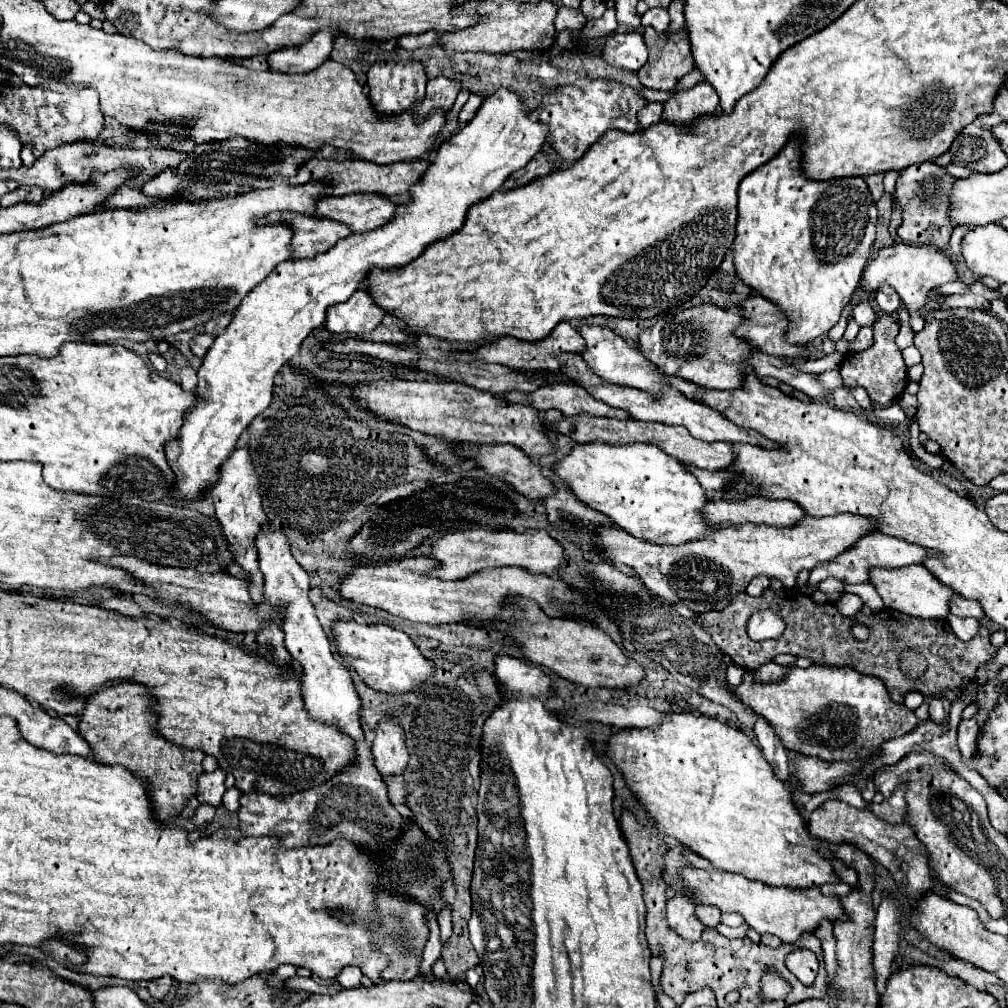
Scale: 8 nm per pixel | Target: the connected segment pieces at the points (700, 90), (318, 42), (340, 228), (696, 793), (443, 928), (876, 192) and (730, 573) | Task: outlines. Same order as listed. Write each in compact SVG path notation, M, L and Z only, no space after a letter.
M700 82L690 90L676 92L670 100L664 102L662 120L692 128L694 122L702 116L714 116L720 112L720 98L708 82Z
M326 26L326 28L318 30L316 34L312 34L300 46L276 50L276 52L268 54L270 68L278 70L278 72L292 72L292 74L310 72L310 70L318 68L320 64L324 64L326 58L330 58L336 36L338 36L338 32L330 26Z
M294 216L294 258L314 258L346 236L350 236L350 228L342 222Z
M672 714L664 724L656 726L656 728L628 728L628 730L622 730L618 734L614 734L610 738L610 746L608 746L608 756L616 762L616 766L620 768L620 772L624 774L628 786L632 788L632 792L638 796L638 800L646 806L646 812L652 816L652 820L656 822L656 826L676 838L680 844L684 844L686 848L694 850L696 854L700 854L702 858L710 860L714 866L718 866L720 870L726 870L726 872L734 872L734 874L742 874L750 880L758 880L762 884L768 884L768 886L788 886L788 888L820 888L824 884L834 884L834 882L842 882L842 878L836 874L836 870L832 868L830 860L828 858L822 858L822 854L818 852L818 844L822 844L824 840L818 840L810 834L808 830L808 824L804 822L798 806L794 804L792 800L792 792L788 788L788 782L786 780L780 780L770 762L764 758L762 750L754 744L754 740L738 730L738 728L732 728L716 718L710 718L710 716L694 716L694 714Z
M450 906L444 908L438 914L438 926L440 926L440 942L444 944L452 936L452 912L450 912Z
M870 174L870 176L866 178L866 182L868 182L868 188L870 188L870 192L872 192L872 198L878 202L880 196L882 196L882 192L884 192L882 174Z
M838 514L838 516L824 516L824 518L812 518L806 516L802 518L794 528L770 528L770 526L754 526L754 524L740 524L740 526L728 526L718 532L718 536L710 536L710 540L694 540L690 544L682 546L672 546L672 544L650 544L644 540L638 540L636 536L630 536L628 532L620 528L602 528L600 534L600 544L604 548L602 558L620 566L626 564L634 568L634 572L642 578L646 588L664 598L670 604L686 604L690 610L702 614L710 610L722 610L730 600L738 594L744 592L746 586L754 576L768 576L780 580L786 588L794 586L796 576L802 570L812 570L818 564L834 560L838 554L846 552L850 546L854 546L862 536L876 532L878 530L878 520L868 518L868 516L858 516L858 514Z

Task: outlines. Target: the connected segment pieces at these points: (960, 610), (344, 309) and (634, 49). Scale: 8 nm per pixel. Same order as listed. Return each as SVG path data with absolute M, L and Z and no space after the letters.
M956 594L954 600L950 602L950 606L952 606L952 614L954 616L960 616L960 618L972 616L972 618L978 618L978 620L984 618L984 610L982 610L978 600L968 600L968 598Z
M356 290L344 304L334 304L328 314L324 328L332 334L360 336L372 332L386 312L374 304L366 290Z
M624 32L608 38L602 48L602 58L624 70L638 70L648 60L648 48L640 32Z

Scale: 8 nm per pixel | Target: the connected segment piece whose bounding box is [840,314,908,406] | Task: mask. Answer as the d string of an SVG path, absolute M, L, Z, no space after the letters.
M884 314L874 322L872 328L874 328L874 344L864 352L844 354L840 374L842 374L846 388L864 388L874 404L888 406L892 400L896 400L904 392L904 388L908 384L908 376L906 376L908 368L904 364L900 348L894 344L894 338L896 338L900 326L892 316Z

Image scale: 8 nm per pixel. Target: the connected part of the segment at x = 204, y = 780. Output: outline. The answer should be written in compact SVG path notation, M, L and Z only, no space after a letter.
M220 768L214 770L214 772L204 772L204 774L200 774L196 798L198 798L202 804L220 806L224 792L226 792L226 788L224 788L224 772L222 772Z

